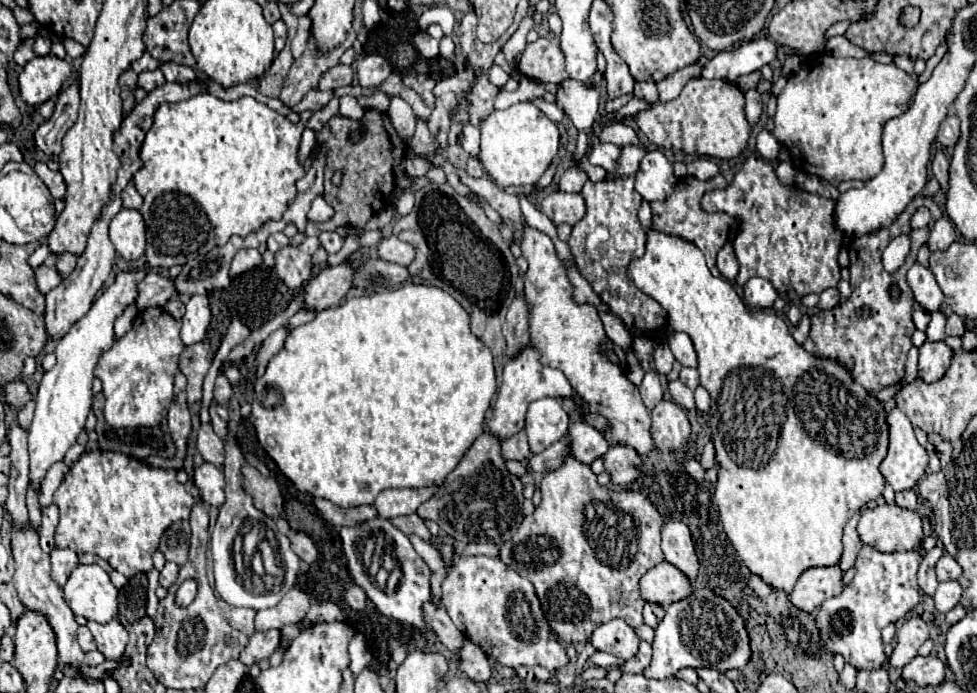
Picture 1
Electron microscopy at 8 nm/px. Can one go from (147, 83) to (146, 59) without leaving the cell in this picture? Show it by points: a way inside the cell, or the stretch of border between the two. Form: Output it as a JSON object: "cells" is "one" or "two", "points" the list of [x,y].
{"cells":"two","points":[[138,75],[140,75],[140,73],[143,73],[144,71],[155,71],[159,68]]}

